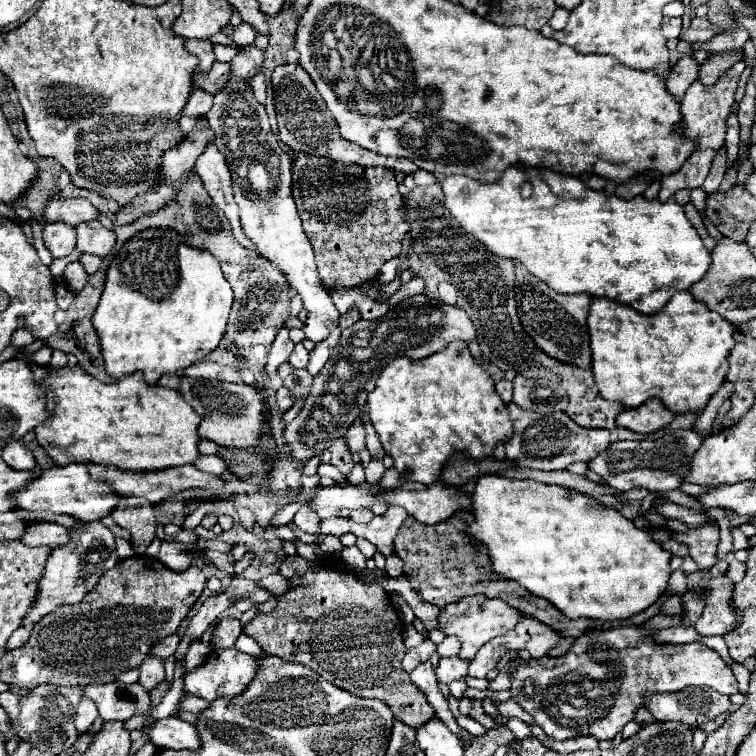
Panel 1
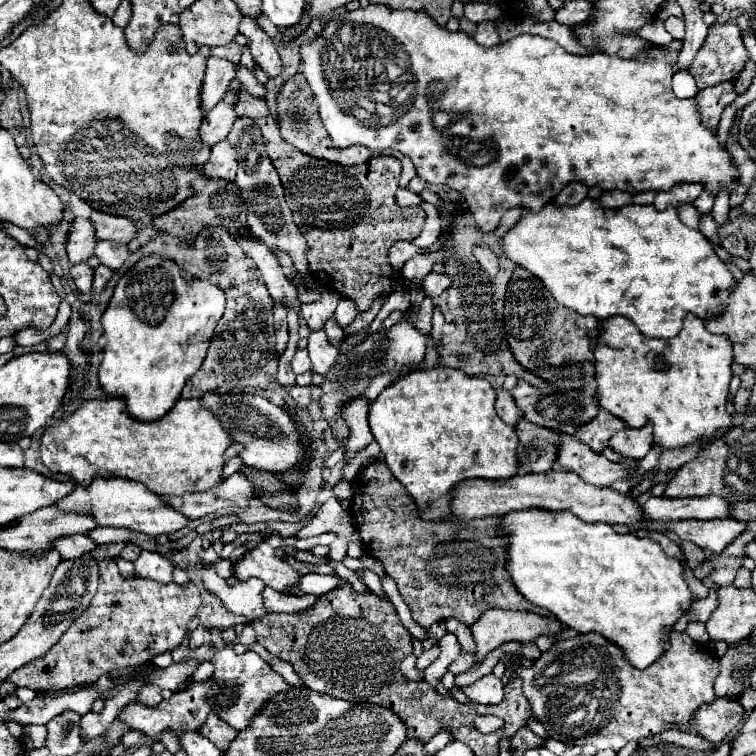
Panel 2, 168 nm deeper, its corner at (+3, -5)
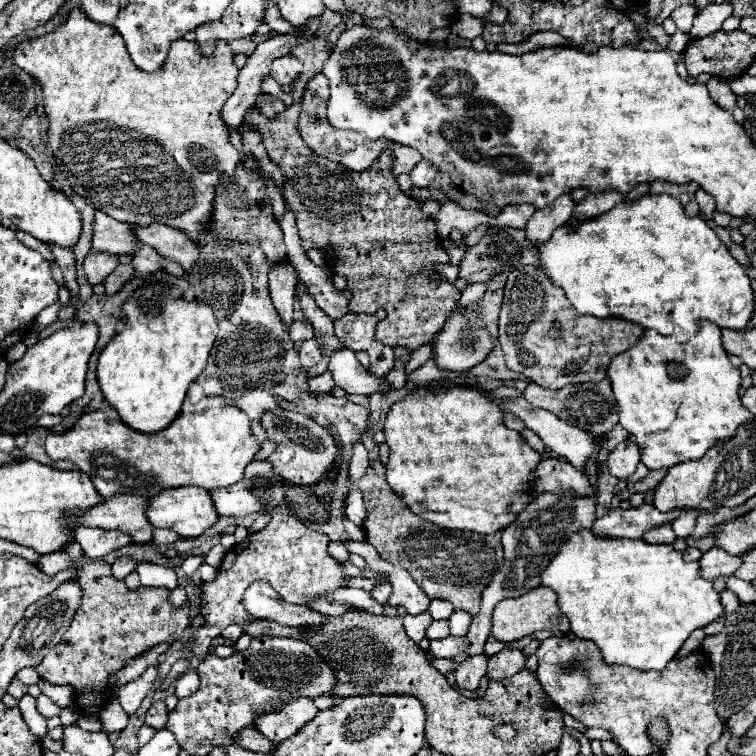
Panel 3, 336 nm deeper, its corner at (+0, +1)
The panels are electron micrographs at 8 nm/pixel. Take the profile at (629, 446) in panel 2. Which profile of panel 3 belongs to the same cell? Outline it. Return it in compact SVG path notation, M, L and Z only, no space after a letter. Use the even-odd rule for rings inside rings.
M632 441L620 443L614 451L608 453L608 459L606 459L606 467L610 475L618 479L628 479L636 471L638 463L640 463L640 451Z

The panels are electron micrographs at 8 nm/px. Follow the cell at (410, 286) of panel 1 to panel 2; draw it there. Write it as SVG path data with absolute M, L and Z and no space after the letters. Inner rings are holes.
M429 273L423 281L421 281L421 289L425 295L431 297L439 297L447 287L451 285L451 279L443 273Z

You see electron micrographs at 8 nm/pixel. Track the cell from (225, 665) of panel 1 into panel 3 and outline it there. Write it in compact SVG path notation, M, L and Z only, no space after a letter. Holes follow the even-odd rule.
M310 699L292 701L292 705L284 705L280 713L266 713L260 719L258 731L264 733L270 741L282 743L294 737L304 725L308 725L318 713L318 707Z

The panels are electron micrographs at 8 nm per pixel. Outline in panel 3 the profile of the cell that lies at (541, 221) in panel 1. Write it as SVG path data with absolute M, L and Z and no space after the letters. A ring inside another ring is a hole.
M644 195L642 199L634 201L634 203L620 203L616 209L610 209L608 213L602 213L600 217L596 217L596 221L584 221L584 225L580 225L580 229L576 233L568 233L568 225L564 227L558 227L554 231L554 237L550 237L548 243L542 243L538 247L540 251L540 261L542 261L542 267L546 271L546 275L564 289L566 297L570 299L570 303L574 305L574 309L578 313L584 313L584 315L592 315L592 317L600 317L600 319L606 319L606 317L618 317L618 319L624 319L624 321L630 321L630 323L636 323L636 325L642 325L644 329L654 329L658 331L660 335L674 335L678 337L678 341L688 341L692 339L698 329L700 329L700 321L712 321L714 325L718 325L720 329L744 329L754 313L754 293L752 293L752 287L750 287L750 277L746 275L744 267L730 255L728 247L718 239L718 235L706 225L706 221L702 217L688 217L680 205L680 201L676 201L674 197L668 197L668 195Z

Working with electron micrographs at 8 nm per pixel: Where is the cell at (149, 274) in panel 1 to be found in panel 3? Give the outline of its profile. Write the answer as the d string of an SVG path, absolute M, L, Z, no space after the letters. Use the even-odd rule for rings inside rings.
M144 285L124 305L126 327L98 357L98 385L104 399L118 411L124 425L140 433L166 429L180 413L186 391L204 371L216 341L212 307L200 301L166 297L170 287Z

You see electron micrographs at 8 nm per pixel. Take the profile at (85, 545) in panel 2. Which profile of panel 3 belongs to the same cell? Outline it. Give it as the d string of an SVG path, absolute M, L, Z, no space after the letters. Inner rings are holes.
M78 527L76 529L76 543L80 543L84 555L92 559L100 559L114 549L128 545L132 537L122 531L106 531L98 527Z

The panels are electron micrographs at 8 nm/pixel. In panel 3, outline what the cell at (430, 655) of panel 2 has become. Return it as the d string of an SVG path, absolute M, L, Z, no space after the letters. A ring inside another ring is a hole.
M444 637L430 641L430 653L434 657L454 657L468 651L468 645L470 645L468 637Z

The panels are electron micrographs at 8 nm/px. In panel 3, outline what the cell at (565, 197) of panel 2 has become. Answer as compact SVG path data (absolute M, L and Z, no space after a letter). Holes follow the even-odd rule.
M564 195L564 197L558 197L552 205L544 207L544 209L538 209L528 219L528 225L526 225L530 245L536 247L542 241L548 241L552 237L552 231L562 227L568 221L568 217L572 215L574 205L576 203L570 199L570 195Z

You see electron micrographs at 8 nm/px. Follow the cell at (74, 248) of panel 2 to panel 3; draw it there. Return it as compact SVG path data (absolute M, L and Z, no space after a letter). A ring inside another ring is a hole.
M102 211L96 213L92 249L108 249L110 253L132 255L132 253L136 253L138 243L140 241L136 237L136 231L132 225L116 221Z

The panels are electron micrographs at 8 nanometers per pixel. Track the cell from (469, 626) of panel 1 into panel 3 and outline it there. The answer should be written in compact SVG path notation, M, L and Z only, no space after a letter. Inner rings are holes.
M536 587L528 593L524 593L522 597L516 597L516 599L504 599L496 605L494 609L494 625L492 625L492 637L502 641L502 643L508 643L508 641L518 641L526 635L532 635L534 631L540 631L540 629L550 629L550 631L558 631L558 633L568 633L570 631L570 621L568 617L560 611L558 607L558 599L556 599L556 593L552 589L546 589L546 587Z

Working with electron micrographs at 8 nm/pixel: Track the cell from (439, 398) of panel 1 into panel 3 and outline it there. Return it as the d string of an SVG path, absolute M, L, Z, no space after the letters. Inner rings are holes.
M416 387L390 409L384 421L384 433L390 447L390 459L386 463L388 485L412 513L434 525L492 535L512 525L520 509L534 499L532 485L536 485L536 465L542 457L518 431L504 425L504 413L488 403L488 397L480 389L456 387L434 395L424 387Z

